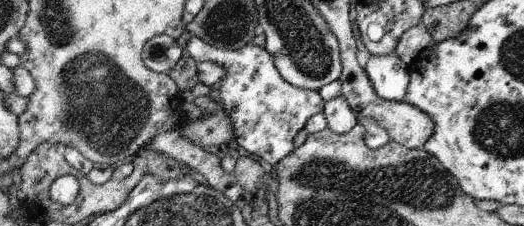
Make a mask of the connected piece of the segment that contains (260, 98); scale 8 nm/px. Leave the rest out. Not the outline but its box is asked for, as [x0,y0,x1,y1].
[186,37,325,166]

